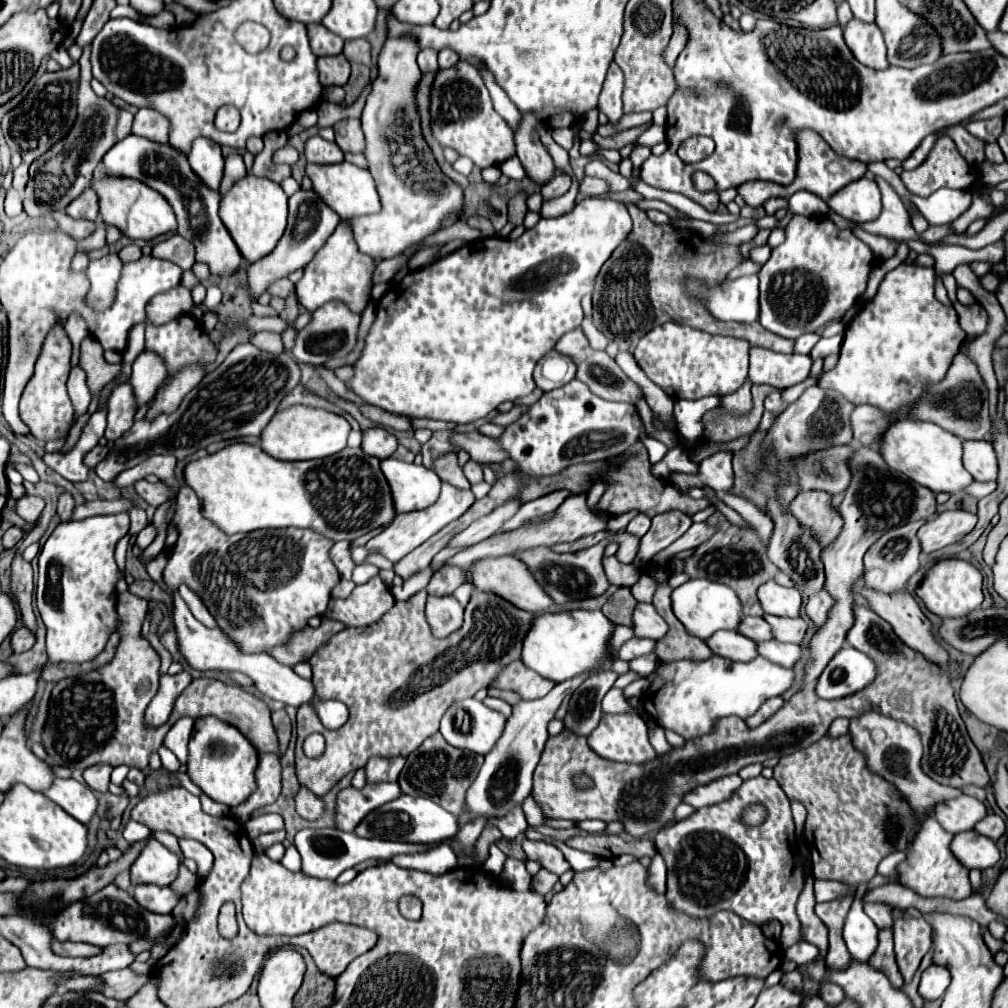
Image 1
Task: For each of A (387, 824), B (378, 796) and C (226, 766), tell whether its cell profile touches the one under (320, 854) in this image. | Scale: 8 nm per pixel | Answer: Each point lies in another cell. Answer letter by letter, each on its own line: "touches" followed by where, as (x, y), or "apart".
A: touches (390, 840)
B: touches (344, 830)
C: apart

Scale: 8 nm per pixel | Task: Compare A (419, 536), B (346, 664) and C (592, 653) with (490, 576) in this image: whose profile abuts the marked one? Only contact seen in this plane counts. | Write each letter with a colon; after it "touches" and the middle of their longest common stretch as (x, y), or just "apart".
A: apart
B: touches (506, 600)
C: touches (543, 612)

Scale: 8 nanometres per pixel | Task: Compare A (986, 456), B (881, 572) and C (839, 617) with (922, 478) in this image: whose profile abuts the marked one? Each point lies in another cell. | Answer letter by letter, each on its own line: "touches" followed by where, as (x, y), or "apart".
A: touches (963, 464)
B: apart
C: touches (902, 473)

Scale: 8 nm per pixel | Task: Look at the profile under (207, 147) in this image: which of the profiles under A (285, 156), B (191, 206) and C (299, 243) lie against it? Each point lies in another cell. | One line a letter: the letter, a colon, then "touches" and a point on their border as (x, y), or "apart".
A: apart
B: touches (197, 175)
C: apart

